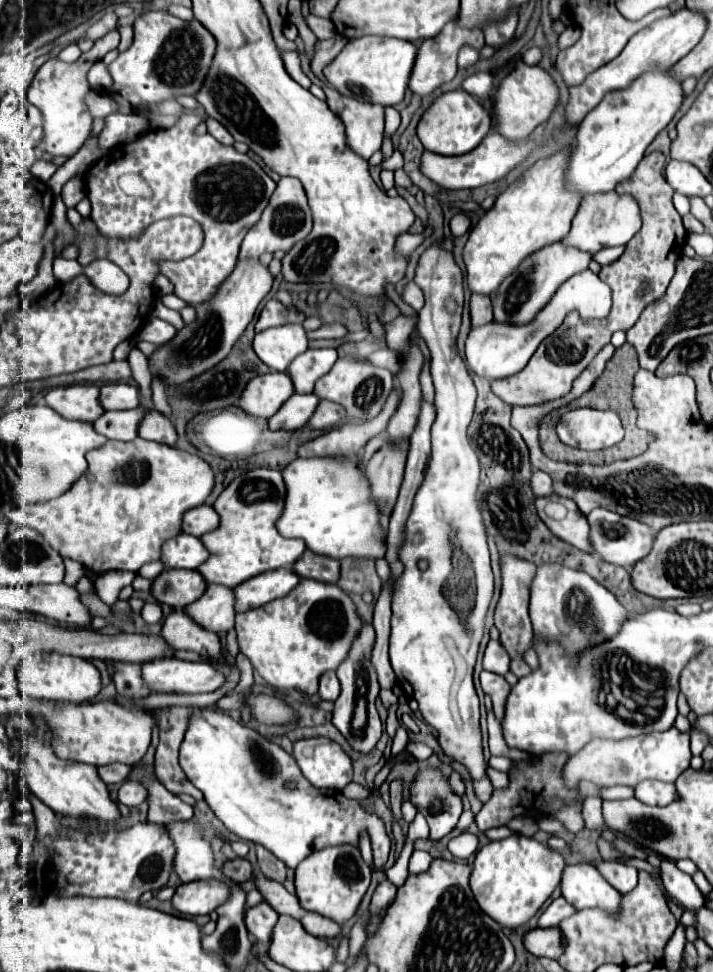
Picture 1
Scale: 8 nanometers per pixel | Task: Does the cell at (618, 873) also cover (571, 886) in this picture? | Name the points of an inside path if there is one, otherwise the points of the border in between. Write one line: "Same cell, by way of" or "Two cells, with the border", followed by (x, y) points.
Two cells, with the border (591, 864), (623, 895)

